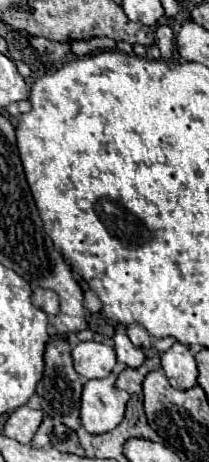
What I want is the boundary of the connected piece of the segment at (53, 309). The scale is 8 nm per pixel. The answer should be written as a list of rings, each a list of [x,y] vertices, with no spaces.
[[[42,287],[34,289],[32,303],[38,309],[42,309],[44,313],[48,313],[48,315],[56,315],[58,313],[58,295],[54,291],[50,291],[50,289],[42,289]]]

